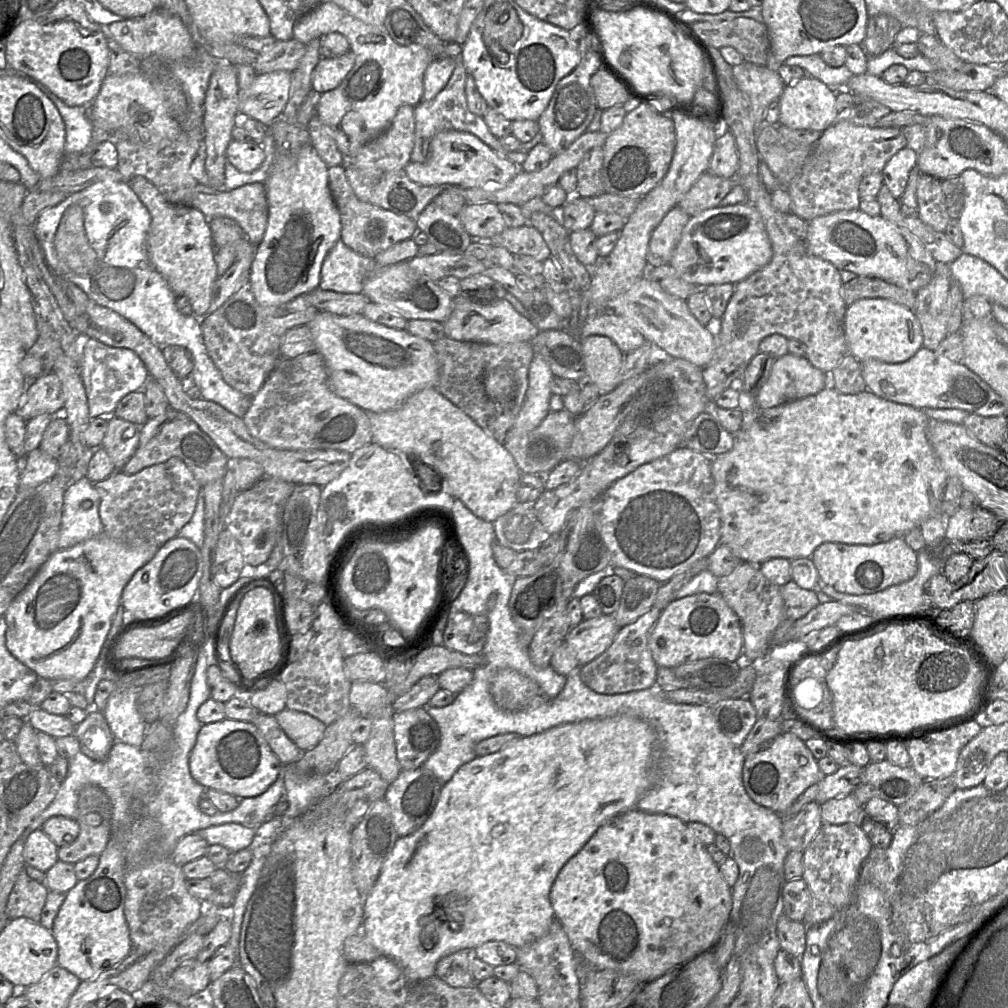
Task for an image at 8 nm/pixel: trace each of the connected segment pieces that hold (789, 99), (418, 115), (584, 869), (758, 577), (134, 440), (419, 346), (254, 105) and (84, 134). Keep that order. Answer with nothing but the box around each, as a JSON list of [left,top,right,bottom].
[[778,76,837,132],[411,58,508,163],[550,808,733,984],[717,563,786,660],[101,415,140,469],[308,311,439,413],[239,71,291,126],[32,80,92,155]]

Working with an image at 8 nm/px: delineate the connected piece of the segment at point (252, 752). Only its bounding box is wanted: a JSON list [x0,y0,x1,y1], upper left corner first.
[189,718,283,799]

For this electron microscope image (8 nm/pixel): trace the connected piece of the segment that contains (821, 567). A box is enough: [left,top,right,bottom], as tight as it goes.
[811,537,918,595]

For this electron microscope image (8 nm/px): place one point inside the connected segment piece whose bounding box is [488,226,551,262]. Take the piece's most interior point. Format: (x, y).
(526, 240)

